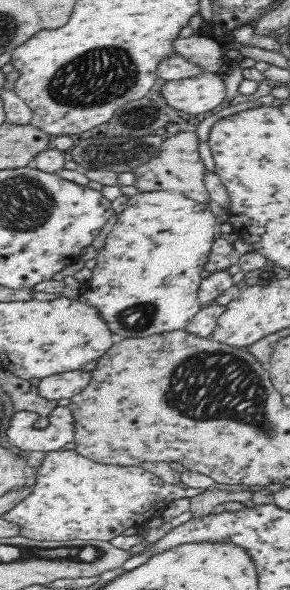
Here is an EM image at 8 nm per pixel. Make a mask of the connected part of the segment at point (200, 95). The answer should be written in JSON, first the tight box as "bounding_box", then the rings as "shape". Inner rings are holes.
{"bounding_box":[160,72,226,116],"shape":[[[212,72],[192,79],[160,82],[160,90],[170,107],[196,116],[218,107],[226,93],[220,74]]]}

